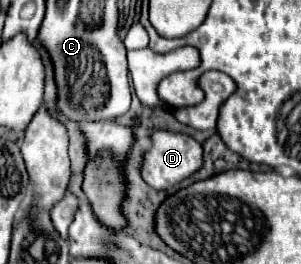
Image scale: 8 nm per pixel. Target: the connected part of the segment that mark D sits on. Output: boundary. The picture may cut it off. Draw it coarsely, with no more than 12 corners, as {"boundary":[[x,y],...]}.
{"boundary":[[156,131],[142,177],[156,191],[204,165],[190,135]]}

